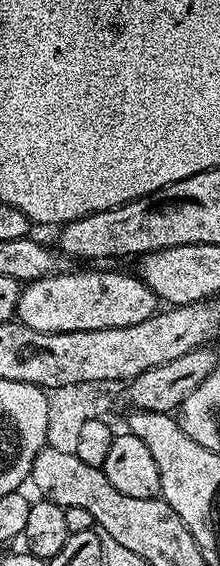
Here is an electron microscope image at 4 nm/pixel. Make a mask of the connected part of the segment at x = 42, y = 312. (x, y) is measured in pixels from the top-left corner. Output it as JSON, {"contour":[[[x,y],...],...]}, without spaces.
{"contour":[[[72,270],[67,273],[53,274],[49,277],[43,277],[40,280],[33,280],[20,291],[19,294],[19,311],[17,313],[18,323],[29,326],[33,330],[41,330],[42,332],[84,332],[85,330],[113,330],[121,326],[137,326],[137,322],[145,322],[149,317],[154,316],[160,307],[161,301],[155,296],[153,290],[149,290],[149,286],[145,286],[145,282],[139,279],[138,275],[131,274],[126,276],[123,272],[78,272]]]}

